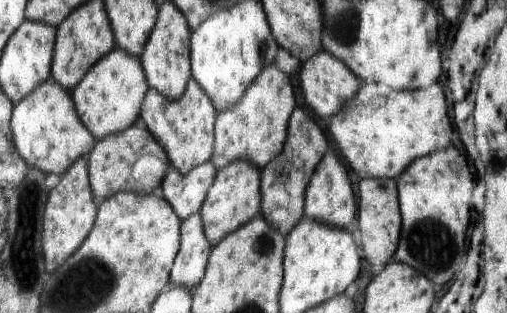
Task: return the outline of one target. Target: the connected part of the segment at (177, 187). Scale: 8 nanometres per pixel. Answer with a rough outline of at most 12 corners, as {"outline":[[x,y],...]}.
{"outline":[[168,166],[164,197],[182,222],[200,213],[217,170]]}

